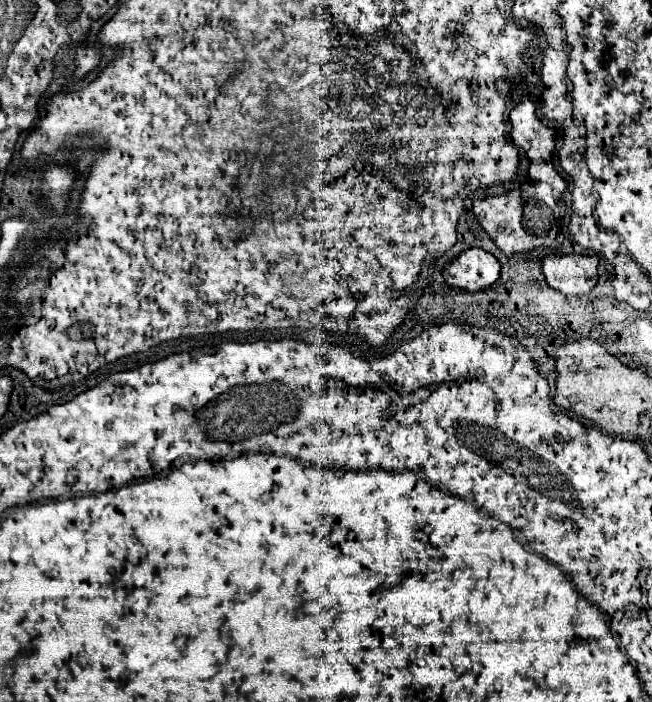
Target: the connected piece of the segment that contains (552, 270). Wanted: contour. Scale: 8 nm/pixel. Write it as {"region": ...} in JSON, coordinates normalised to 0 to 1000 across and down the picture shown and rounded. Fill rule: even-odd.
{"region":[[[839,362],[830,368],[830,387],[857,416],[900,419],[916,405],[916,376],[916,362]]]}

